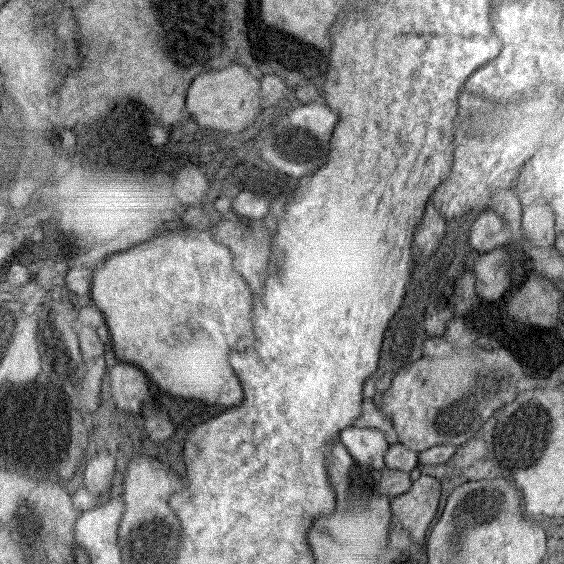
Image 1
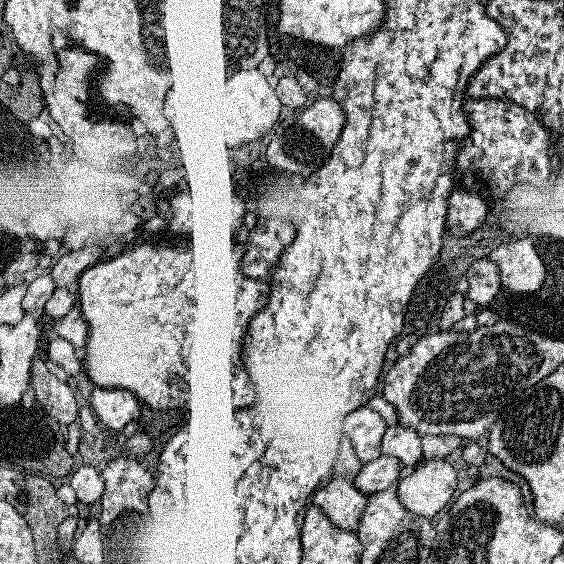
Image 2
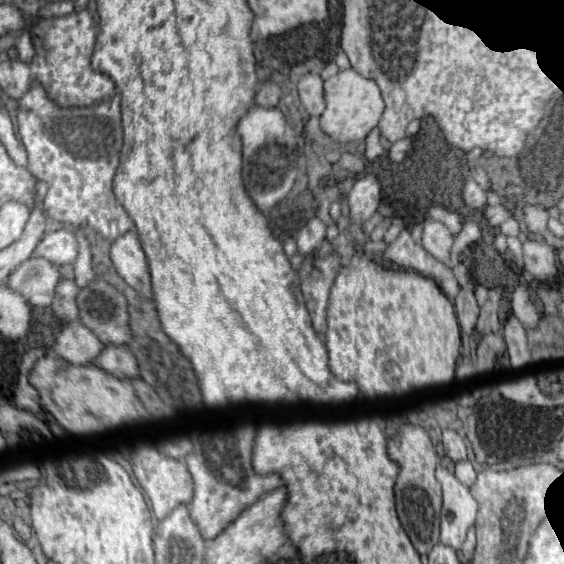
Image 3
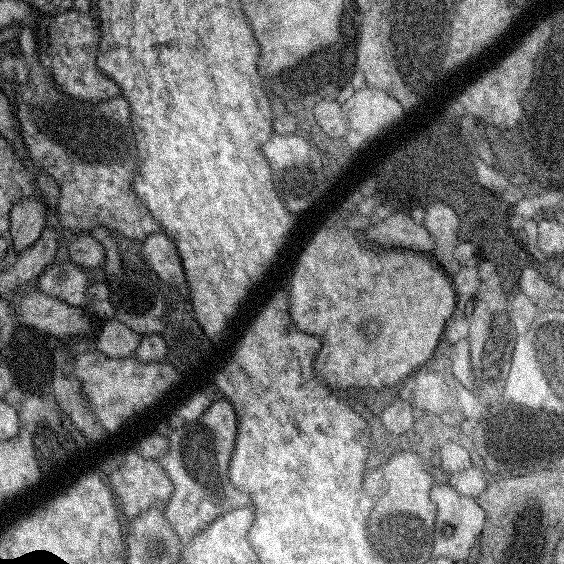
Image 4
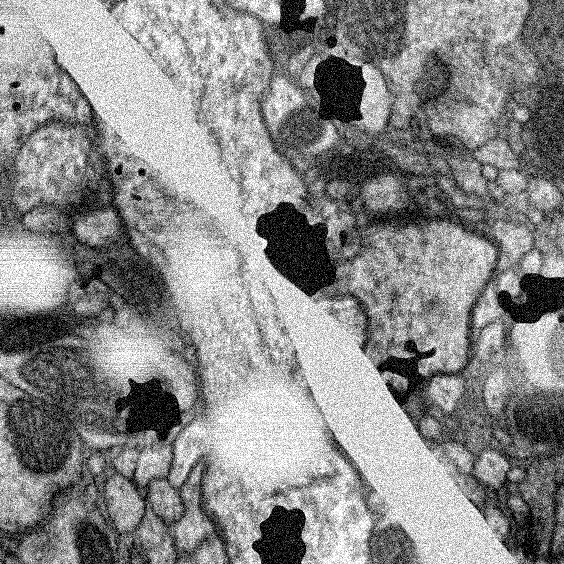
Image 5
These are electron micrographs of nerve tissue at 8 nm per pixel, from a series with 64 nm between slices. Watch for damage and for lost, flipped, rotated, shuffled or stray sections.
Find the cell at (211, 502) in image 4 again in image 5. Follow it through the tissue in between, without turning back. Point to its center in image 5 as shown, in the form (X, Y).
(188, 533)

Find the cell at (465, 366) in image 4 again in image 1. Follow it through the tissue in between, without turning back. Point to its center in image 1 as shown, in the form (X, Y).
(92, 347)

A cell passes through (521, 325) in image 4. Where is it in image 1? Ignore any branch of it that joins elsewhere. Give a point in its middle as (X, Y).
(32, 296)

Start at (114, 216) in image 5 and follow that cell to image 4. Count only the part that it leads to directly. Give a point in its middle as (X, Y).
(161, 253)

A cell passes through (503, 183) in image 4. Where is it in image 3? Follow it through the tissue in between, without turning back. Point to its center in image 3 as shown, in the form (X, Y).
(474, 198)

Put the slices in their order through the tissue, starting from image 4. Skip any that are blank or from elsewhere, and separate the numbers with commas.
4, 3, 1, 2, 5

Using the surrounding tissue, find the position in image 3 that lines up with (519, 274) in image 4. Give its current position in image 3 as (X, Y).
(510, 298)

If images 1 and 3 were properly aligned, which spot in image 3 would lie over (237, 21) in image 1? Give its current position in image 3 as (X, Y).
(348, 26)

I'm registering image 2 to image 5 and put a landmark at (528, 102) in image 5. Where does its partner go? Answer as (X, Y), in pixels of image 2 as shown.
(27, 115)

